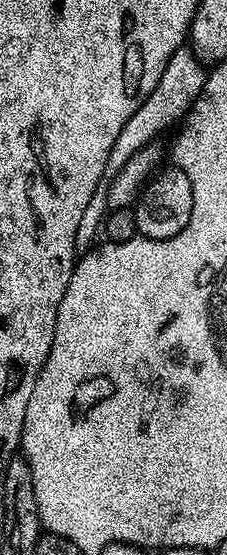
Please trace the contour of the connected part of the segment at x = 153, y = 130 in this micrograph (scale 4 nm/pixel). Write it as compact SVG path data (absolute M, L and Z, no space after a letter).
M188 47L174 52L172 59L168 59L168 67L164 67L164 75L160 75L160 83L156 83L156 87L152 87L152 95L148 95L148 99L144 99L144 103L140 103L136 115L132 115L132 119L128 119L128 123L124 123L124 128L120 130L120 136L117 137L116 143L112 143L112 151L106 160L107 174L113 175L121 171L124 163L128 163L128 159L132 159L132 155L136 155L136 151L140 151L145 145L157 142L158 136L165 129L174 124L177 126L185 118L204 87L207 72L207 66L203 65L197 55Z

